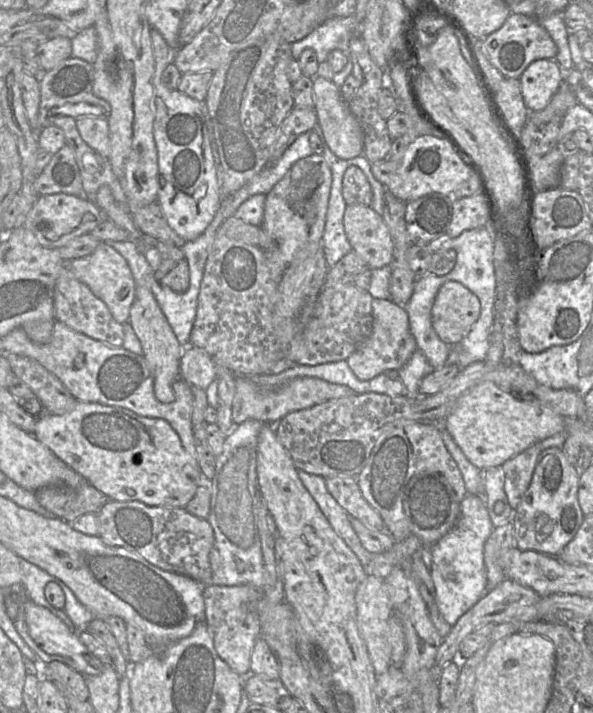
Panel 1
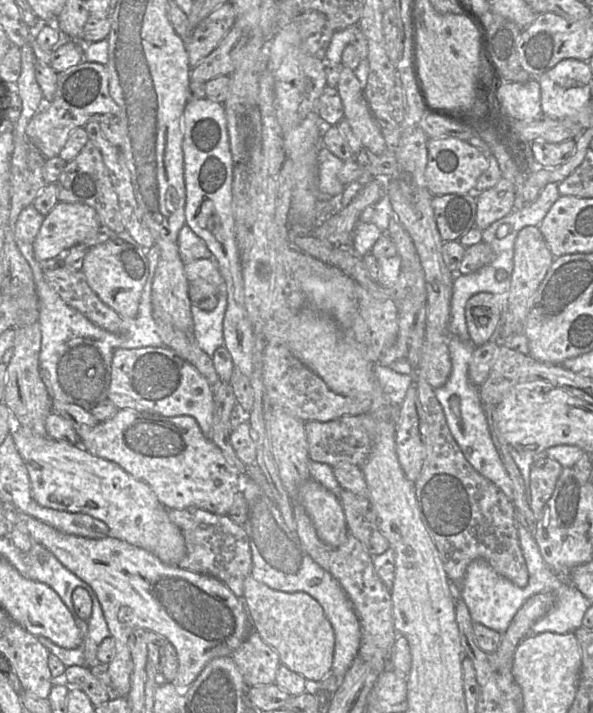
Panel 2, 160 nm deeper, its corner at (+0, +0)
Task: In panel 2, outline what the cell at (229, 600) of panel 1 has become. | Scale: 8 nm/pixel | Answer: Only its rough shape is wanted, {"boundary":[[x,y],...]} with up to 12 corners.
{"boundary":[[253,628],[232,658],[248,687],[275,683],[279,655]]}

